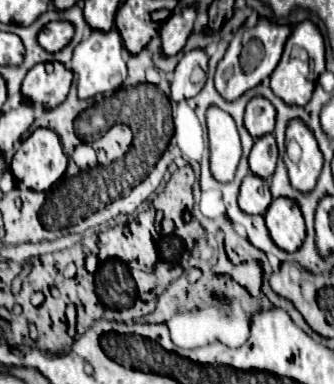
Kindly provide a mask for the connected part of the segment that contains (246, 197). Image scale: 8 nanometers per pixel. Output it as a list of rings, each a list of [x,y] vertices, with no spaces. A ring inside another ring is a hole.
[[[249,174],[243,184],[241,184],[241,192],[239,192],[239,208],[245,214],[265,214],[265,210],[269,208],[269,204],[273,202],[271,192],[269,192],[269,184],[263,178],[257,178],[253,174]]]

